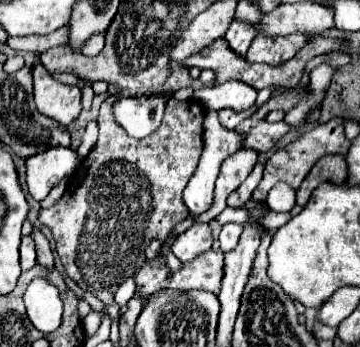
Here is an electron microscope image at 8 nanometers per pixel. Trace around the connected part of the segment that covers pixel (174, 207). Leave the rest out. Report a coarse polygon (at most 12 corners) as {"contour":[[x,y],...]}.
{"contour":[[169,99],[99,139],[39,211],[65,273],[99,301],[189,217],[203,105]]}

